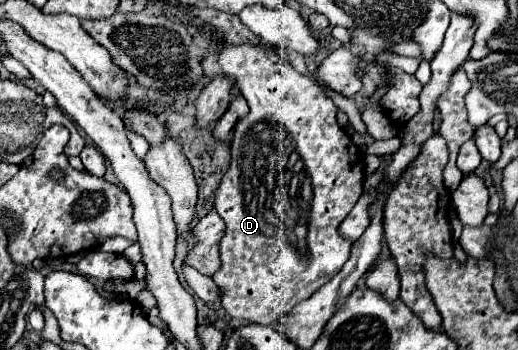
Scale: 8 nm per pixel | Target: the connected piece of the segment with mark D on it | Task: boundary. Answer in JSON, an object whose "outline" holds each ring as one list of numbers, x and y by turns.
{"outline":[[203,28,203,32,221,70,235,76,235,84,239,84,249,104,249,114,239,120,239,128,235,126,231,166,215,192,213,208,227,224,227,230,221,240,221,268,213,274,213,280,221,290,221,304,233,320,275,328,279,316,307,300,349,260,353,242,339,234,339,224,363,194,365,162,361,150,339,128,337,106,323,94,323,88,287,66,279,48,265,52,261,44,225,46,209,36,209,28]]}

